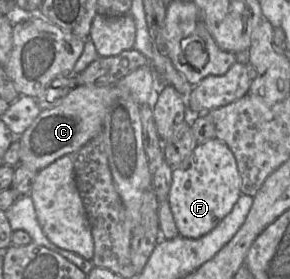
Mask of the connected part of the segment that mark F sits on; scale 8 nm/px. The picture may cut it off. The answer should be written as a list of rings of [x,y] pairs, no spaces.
[[[213,138],[197,144],[189,157],[171,168],[168,203],[179,235],[200,238],[221,222],[241,195],[241,177],[235,156],[224,142]]]

